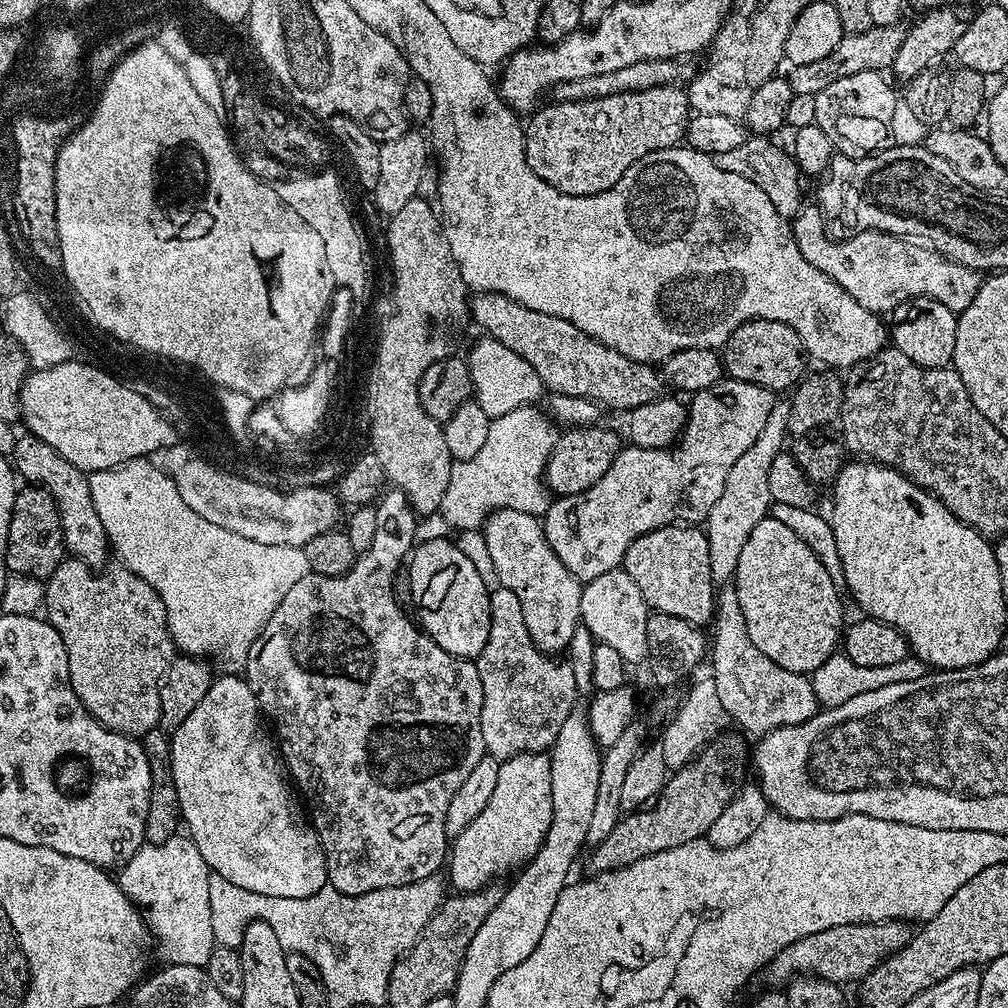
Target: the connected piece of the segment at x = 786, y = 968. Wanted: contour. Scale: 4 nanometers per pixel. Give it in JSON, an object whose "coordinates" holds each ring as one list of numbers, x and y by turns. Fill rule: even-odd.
{"coordinates":[[885,920,882,924,843,924,830,930,821,930,818,934,790,942,790,946,768,961,766,973,770,979,783,982,798,976,820,976,831,984,841,986,847,985,847,980,859,982,888,956,893,956,908,945,914,932,911,927,904,927,908,926,903,920]]}

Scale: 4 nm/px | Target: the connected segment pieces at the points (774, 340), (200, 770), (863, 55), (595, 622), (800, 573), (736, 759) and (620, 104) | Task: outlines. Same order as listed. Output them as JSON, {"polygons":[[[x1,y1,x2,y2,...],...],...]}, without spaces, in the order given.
{"polygons":[[[748,320,724,343,722,349,724,371,733,380,749,380,780,394,783,388,795,389,806,375,804,367,810,364,804,343,786,322,773,320]],[[224,674,221,678,213,679,210,690,206,690,206,698,190,710,190,718,182,722,170,736,172,742,172,777,174,786,178,790,178,802,180,803,180,815,186,825,187,835,197,844,202,857,209,864,215,875,226,878,226,882,234,882,234,886,242,886,245,890,254,890,254,894,270,894,274,898,306,898,310,894,318,894,328,884,328,863,324,857,324,847,320,844,320,835,312,826,309,813,286,771,285,761,281,753,276,752,268,732,264,729,265,721,262,719,260,701,256,699,256,689,247,679,239,680,236,674]],[[903,23,891,24,890,26,873,26,862,34,846,34,826,54,826,58,821,58,818,62,806,62,805,64,791,65,786,79,792,87,793,96,798,94,810,94,817,96,830,82,838,82,838,78,846,78,850,74,862,74,863,72,880,72,887,69,894,62,894,54,898,54,898,46,902,46,906,28]],[[623,567,610,570,584,584,580,614,583,627,599,643,614,646,614,650,618,650,618,654,622,654,622,658,629,665,645,663,648,660,650,609,642,598,642,590,638,590,638,582,634,582,634,578,630,578,630,574]],[[771,518,754,526,750,538,746,538,742,555,738,557,734,587,738,606,742,606,742,618,746,618,746,634,750,634,750,642,754,642,770,662,791,672,810,674,837,651,846,624,844,608,840,605,841,589,832,581,814,550,810,550,810,546,806,546,790,526]],[[728,730,717,735,699,749,695,758,673,771,664,786,662,798,647,810,629,812,619,819,608,837,591,849,589,873,609,872,638,862,638,858,707,837,718,816,744,787,744,775,750,772,750,744,748,748,743,740,745,737,736,732]],[[675,83,654,86,650,90,619,92,599,96,593,100,562,100,552,102,549,108,540,106,527,117,524,129,526,162,542,182,554,186,562,194,593,196,610,190,646,154,675,148,685,139,688,130,688,93]]]}

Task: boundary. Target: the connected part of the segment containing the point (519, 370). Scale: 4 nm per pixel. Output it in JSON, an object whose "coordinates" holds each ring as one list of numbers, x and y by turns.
{"coordinates":[[481,335,481,340,466,353,468,368,472,372,474,399,486,410,489,418,510,414,515,408,526,408,537,403,542,385,534,366,492,336]]}

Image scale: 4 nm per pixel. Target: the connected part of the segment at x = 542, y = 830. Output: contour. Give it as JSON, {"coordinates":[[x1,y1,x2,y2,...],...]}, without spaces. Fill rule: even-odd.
{"coordinates":[[527,752,500,761,494,795,486,810,454,837,446,860,447,879,457,893,476,892,499,881,507,872,515,873,536,856,552,822,552,787,548,752]]}

